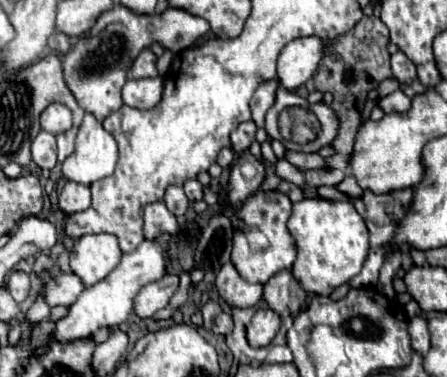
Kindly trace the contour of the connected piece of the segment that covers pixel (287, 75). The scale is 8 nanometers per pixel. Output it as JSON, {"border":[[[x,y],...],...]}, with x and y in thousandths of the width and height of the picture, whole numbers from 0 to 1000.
{"border":[[[671,98],[649,109],[622,151],[622,220],[649,241],[662,241],[671,225],[680,225],[707,194],[720,151],[720,125],[734,114],[738,109],[720,109],[711,98]]]}

